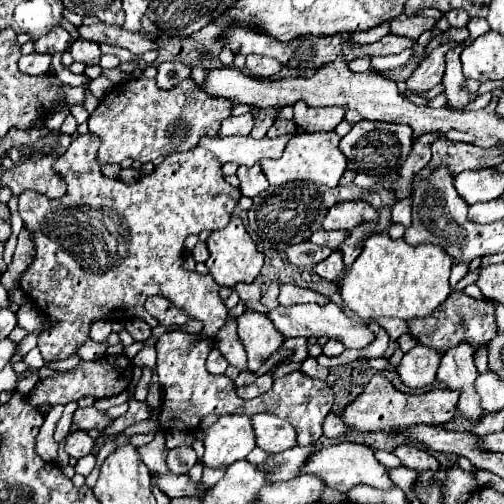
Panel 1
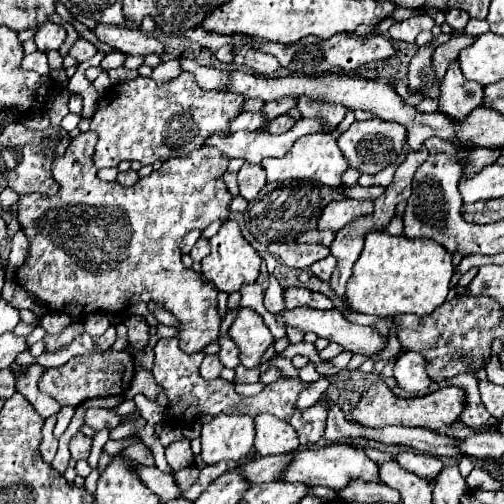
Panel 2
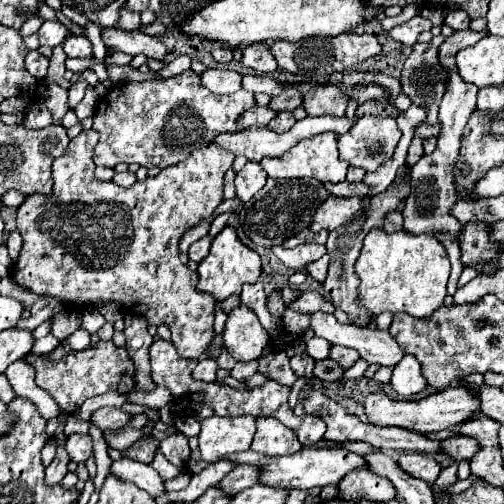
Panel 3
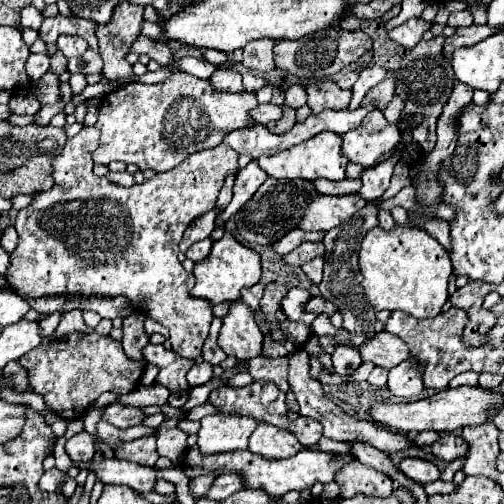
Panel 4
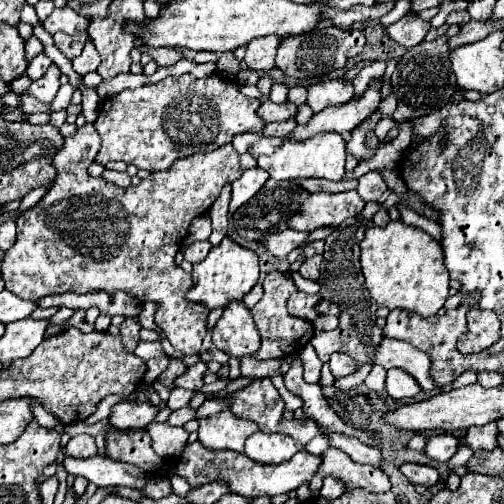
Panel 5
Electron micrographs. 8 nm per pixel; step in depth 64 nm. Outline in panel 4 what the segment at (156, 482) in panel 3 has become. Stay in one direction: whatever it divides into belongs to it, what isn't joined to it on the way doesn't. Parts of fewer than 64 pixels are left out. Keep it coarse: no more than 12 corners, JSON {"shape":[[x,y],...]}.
{"shape":[[128,460],[76,464],[104,484],[154,492],[154,468]]}

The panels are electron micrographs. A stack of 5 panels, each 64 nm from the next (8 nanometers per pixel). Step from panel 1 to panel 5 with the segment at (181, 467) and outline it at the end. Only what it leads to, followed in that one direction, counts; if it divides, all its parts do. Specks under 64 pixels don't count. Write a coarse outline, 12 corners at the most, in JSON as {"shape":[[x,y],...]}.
{"shape":[[152,422],[154,452],[176,462],[188,442],[184,428]]}

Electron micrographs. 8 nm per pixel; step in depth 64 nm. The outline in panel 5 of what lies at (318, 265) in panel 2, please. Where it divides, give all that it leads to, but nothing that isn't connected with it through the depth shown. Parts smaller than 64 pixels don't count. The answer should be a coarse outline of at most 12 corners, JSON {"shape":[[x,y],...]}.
{"shape":[[312,256],[300,266],[300,274],[310,280],[320,278],[322,256]]}

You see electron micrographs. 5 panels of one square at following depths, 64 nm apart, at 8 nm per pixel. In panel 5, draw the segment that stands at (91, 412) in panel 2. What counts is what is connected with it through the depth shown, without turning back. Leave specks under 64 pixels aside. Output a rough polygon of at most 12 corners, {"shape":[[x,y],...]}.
{"shape":[[118,402],[110,412],[116,428],[146,428],[158,414],[152,404]]}

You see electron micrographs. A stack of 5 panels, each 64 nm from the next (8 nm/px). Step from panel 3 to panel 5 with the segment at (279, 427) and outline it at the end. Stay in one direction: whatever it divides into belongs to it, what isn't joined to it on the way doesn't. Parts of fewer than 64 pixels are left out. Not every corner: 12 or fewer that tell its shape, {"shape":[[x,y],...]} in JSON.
{"shape":[[254,432],[246,456],[280,464],[298,452],[292,436]]}

